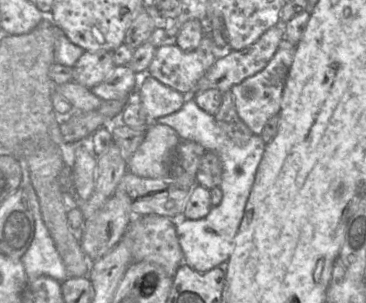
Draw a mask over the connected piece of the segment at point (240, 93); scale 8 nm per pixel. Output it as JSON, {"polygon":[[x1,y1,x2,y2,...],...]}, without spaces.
{"polygon":[[282,39,274,56,263,70,244,79,230,89,234,97,238,116,253,134,261,135,268,120,279,114,283,89,295,52,296,45,286,39]]}

